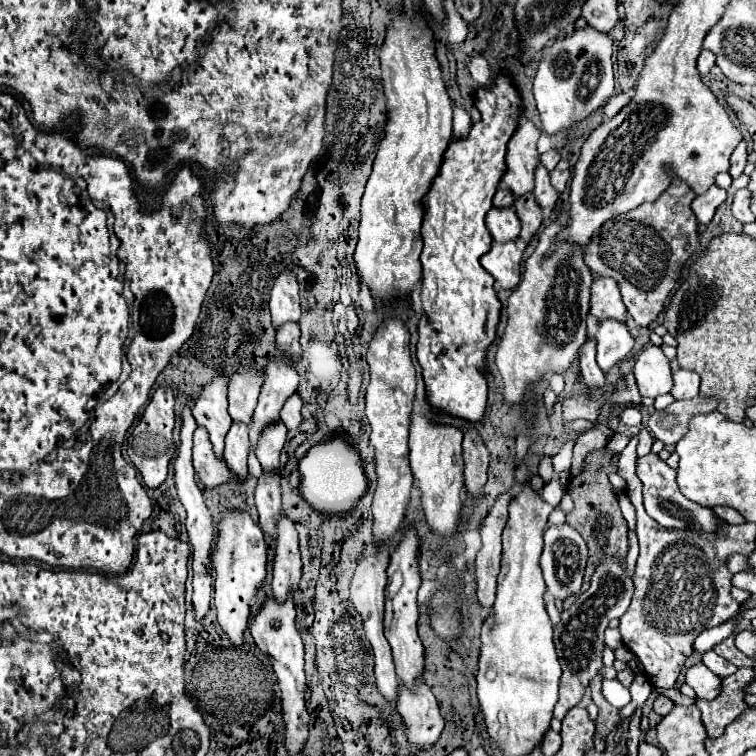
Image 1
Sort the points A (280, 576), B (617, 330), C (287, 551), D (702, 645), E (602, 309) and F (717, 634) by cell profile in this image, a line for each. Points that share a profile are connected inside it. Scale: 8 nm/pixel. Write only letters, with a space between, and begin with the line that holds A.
A C
B
D F
E

